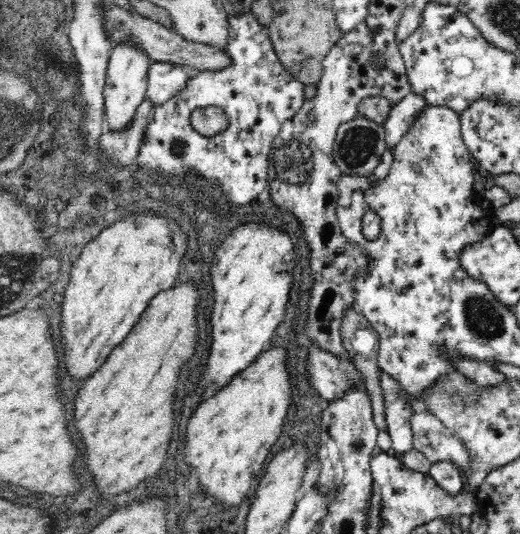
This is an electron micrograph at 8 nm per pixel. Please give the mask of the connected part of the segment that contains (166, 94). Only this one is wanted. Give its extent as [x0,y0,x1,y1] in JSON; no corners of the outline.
[147,61,195,105]

